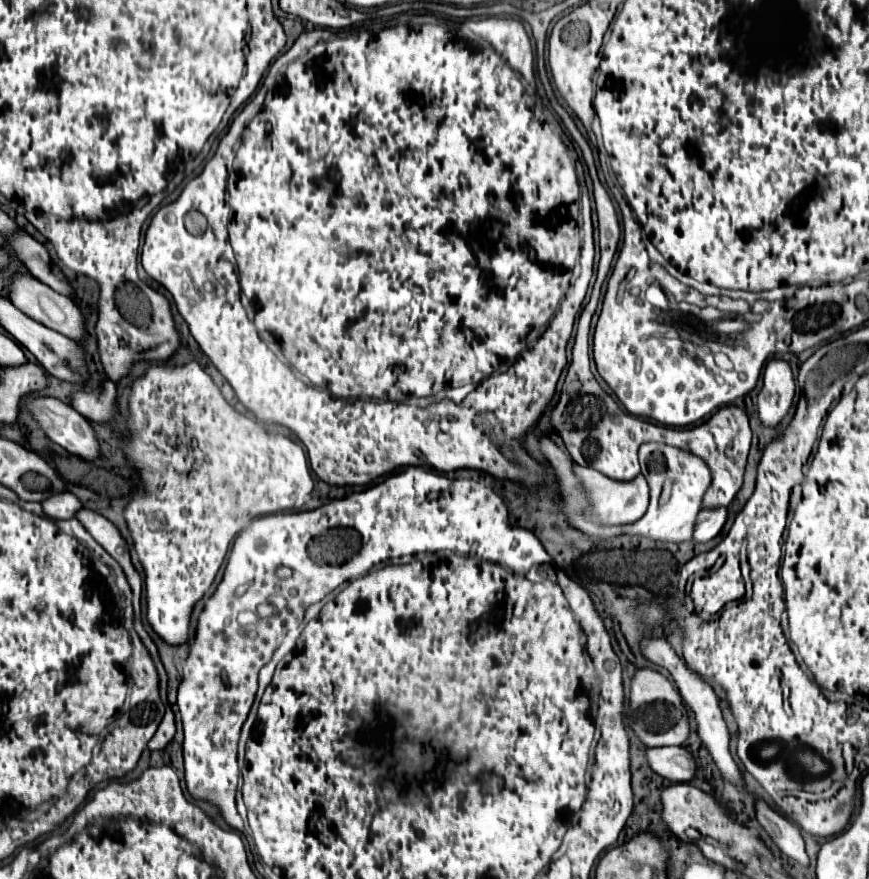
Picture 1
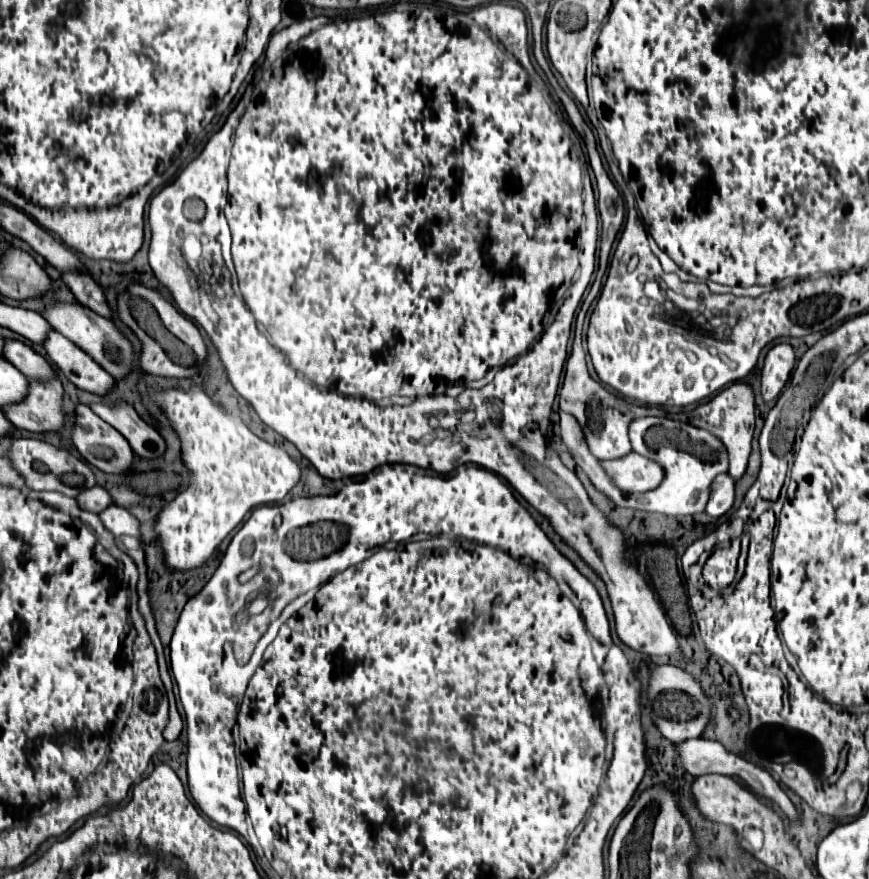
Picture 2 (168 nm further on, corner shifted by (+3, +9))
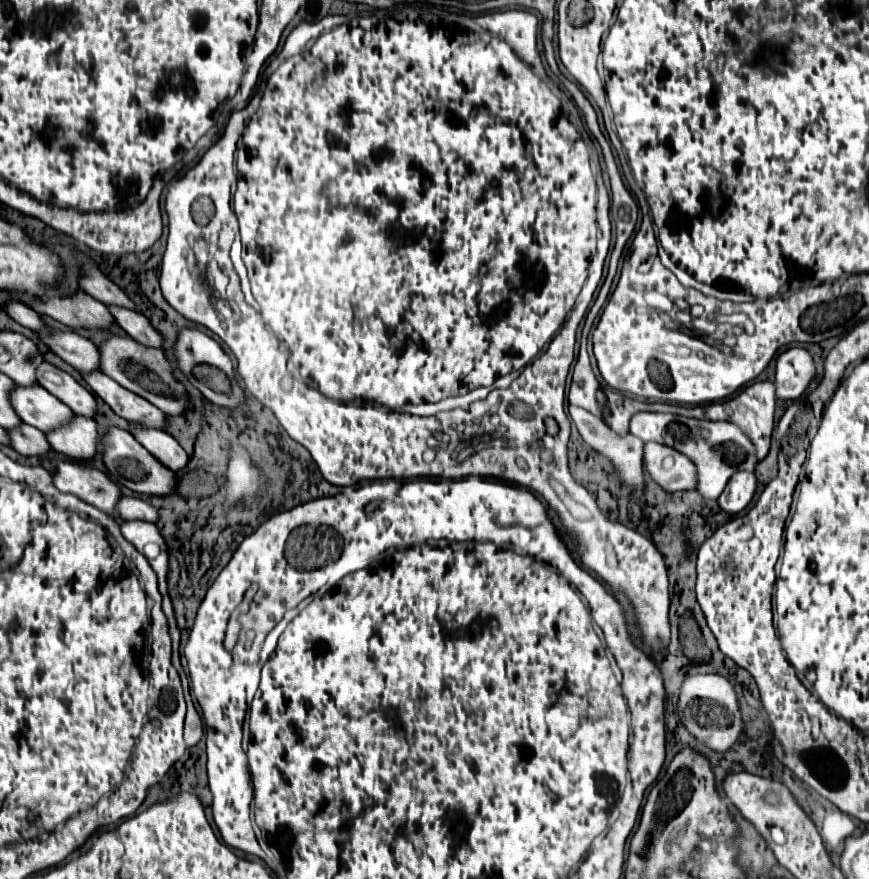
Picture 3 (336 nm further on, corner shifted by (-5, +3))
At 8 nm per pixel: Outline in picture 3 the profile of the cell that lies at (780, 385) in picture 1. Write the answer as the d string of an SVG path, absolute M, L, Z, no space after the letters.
M802 347L784 351L776 361L776 395L780 399L798 399L816 375L812 355Z

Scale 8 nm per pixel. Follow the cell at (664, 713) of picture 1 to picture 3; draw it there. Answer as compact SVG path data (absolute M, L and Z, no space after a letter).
M694 675L688 677L680 691L678 703L680 721L688 731L714 751L728 751L742 735L742 713L734 685L722 675Z

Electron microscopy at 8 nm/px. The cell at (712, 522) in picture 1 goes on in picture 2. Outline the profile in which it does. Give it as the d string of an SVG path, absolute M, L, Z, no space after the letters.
M726 473L718 475L710 485L710 501L706 505L706 515L722 517L734 503L734 481Z

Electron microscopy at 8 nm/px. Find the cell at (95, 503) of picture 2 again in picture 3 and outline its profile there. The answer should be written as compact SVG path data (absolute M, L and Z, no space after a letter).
M122 497L120 503L118 503L118 511L126 521L132 521L132 519L152 521L152 523L158 521L156 509L148 501L144 501L140 497Z

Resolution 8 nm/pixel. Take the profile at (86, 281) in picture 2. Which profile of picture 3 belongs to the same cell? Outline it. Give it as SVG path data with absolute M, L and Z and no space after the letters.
M108 307L112 313L114 313L114 319L116 323L132 337L136 339L138 343L146 345L146 347L156 347L156 349L162 349L164 345L164 335L160 331L156 331L152 327L152 323L142 315L142 313L136 313L136 311L128 311L128 309L122 309L122 307Z

